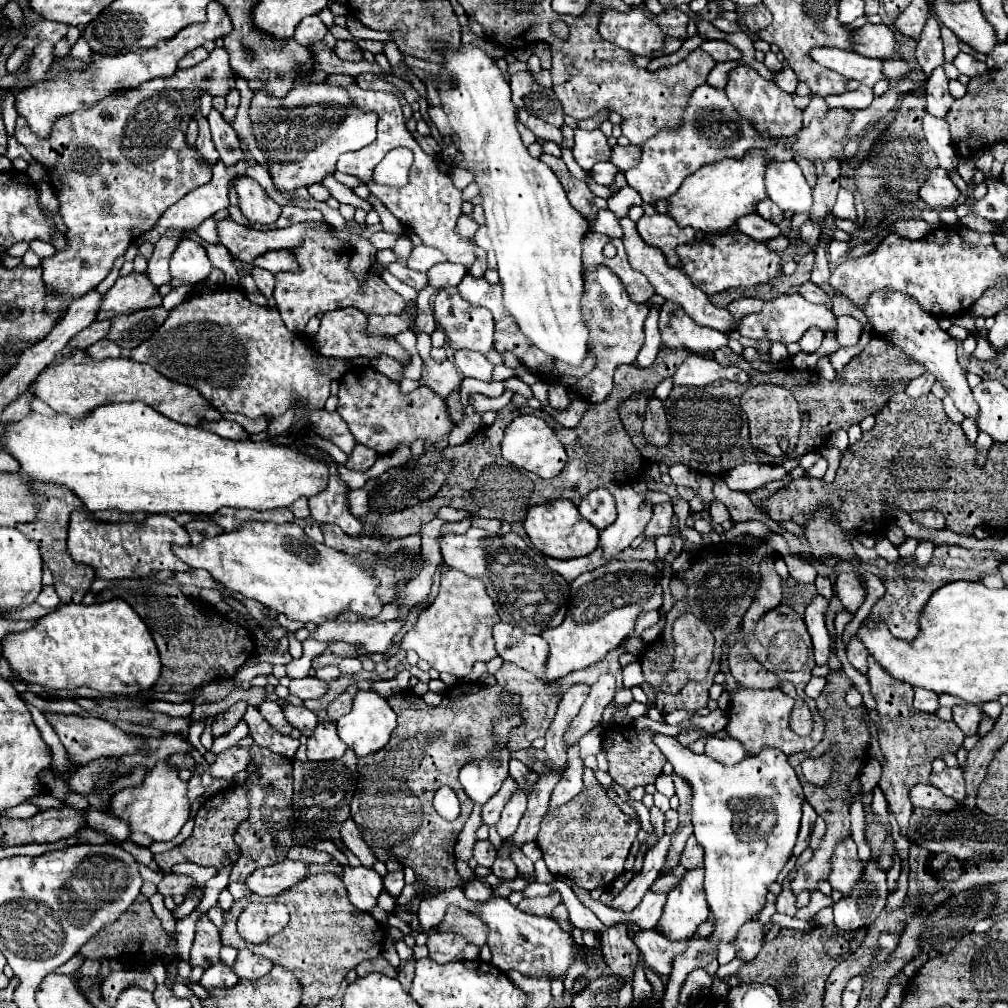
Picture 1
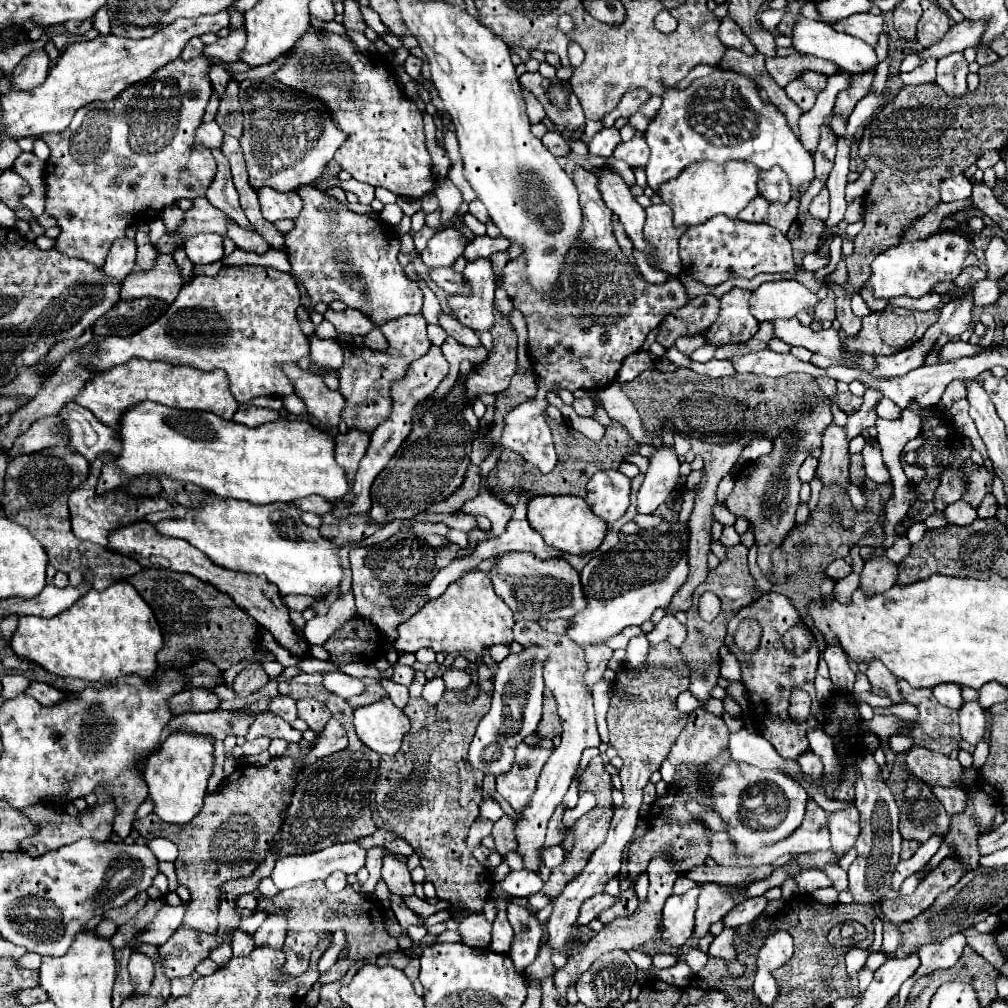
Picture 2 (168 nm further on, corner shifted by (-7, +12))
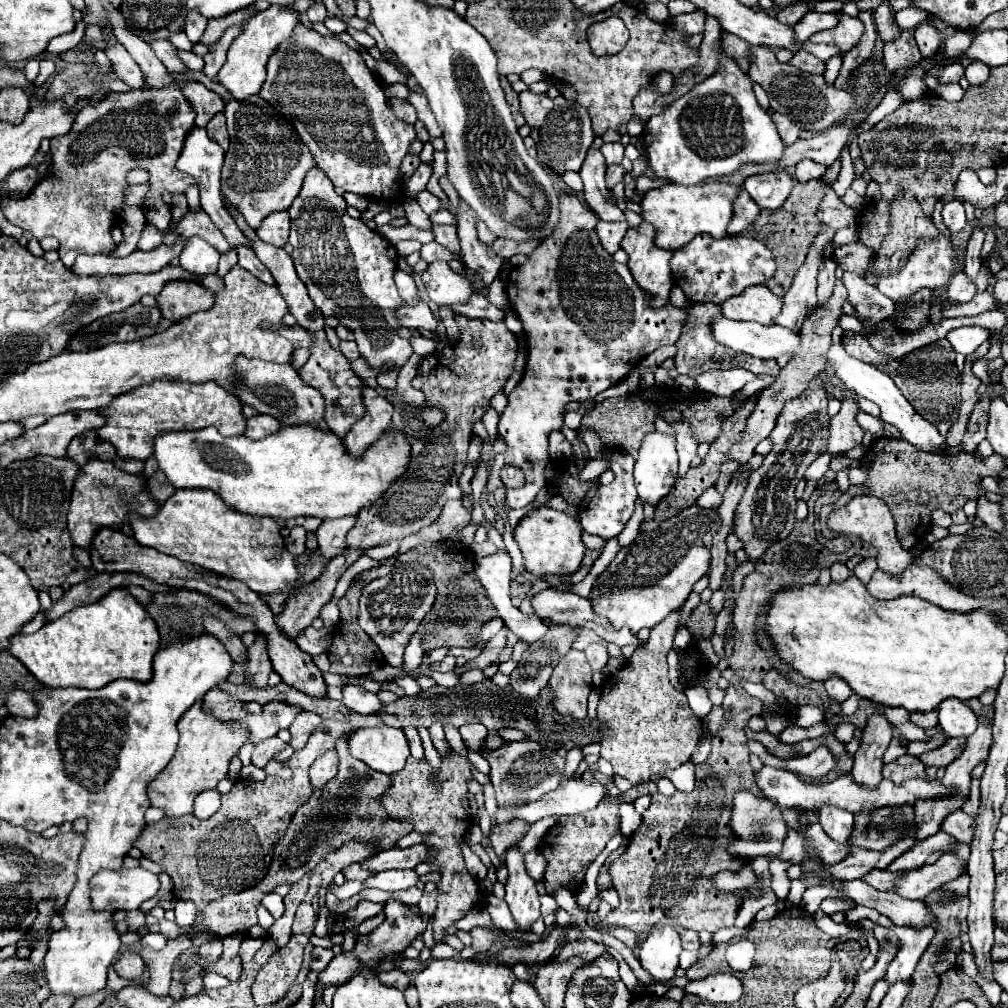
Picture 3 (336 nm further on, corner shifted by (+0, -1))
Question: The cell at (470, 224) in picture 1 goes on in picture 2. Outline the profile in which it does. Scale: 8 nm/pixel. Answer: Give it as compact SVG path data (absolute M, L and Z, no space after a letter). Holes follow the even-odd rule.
M448 227L446 231L436 233L428 241L428 247L420 253L420 257L428 269L452 267L454 261L464 253L464 247L466 247L466 237L454 227Z

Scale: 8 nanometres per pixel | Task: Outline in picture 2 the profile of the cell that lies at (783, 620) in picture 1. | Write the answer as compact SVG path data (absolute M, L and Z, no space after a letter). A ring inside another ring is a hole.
M766 593L756 603L740 609L740 613L728 623L728 633L732 633L732 629L736 629L742 619L754 619L762 625L760 647L754 655L750 655L750 667L748 665L742 667L742 683L748 689L748 695L752 699L760 735L768 739L782 757L798 759L798 755L808 749L806 729L820 727L820 723L816 719L808 719L804 723L792 721L792 717L788 715L790 693L792 689L802 689L814 701L812 677L816 675L820 649L810 629L802 623L800 613L794 609L790 599L780 593ZM808 669L812 669L812 673Z

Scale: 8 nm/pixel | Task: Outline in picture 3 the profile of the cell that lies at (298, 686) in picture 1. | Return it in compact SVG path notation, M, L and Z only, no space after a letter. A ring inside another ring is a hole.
M345 686L341 702L349 710L359 712L359 714L373 714L373 712L377 712L377 708L381 708L377 694L371 694L359 686Z

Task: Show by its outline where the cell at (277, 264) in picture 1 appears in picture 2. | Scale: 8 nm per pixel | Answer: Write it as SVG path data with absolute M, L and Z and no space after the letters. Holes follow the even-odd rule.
M228 223L228 231L224 237L232 239L236 243L236 247L240 247L244 251L254 251L254 253L266 253L268 251L268 245L264 243L264 239L256 231L246 231L234 223Z

